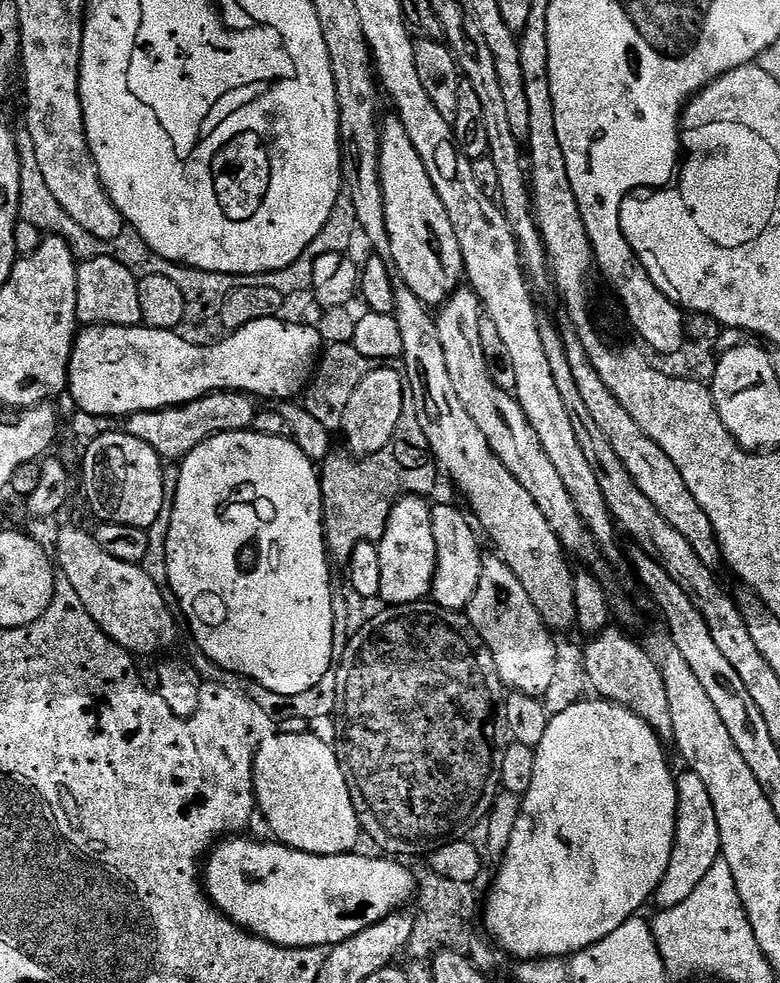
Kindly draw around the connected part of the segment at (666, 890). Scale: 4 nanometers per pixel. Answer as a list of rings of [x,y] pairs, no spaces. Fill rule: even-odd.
[[[691,770],[681,771],[678,776],[678,790],[680,791],[680,801],[678,802],[678,815],[681,820],[678,822],[678,858],[668,868],[668,874],[663,884],[656,890],[654,897],[655,903],[660,903],[661,909],[673,908],[679,900],[684,900],[692,893],[692,889],[698,886],[698,882],[702,882],[702,878],[706,878],[706,874],[711,868],[717,867],[718,861],[721,859],[720,850],[720,831],[718,830],[718,822],[714,814],[714,806],[710,794],[706,790],[706,786],[702,782],[702,778],[698,778],[698,774]]]

